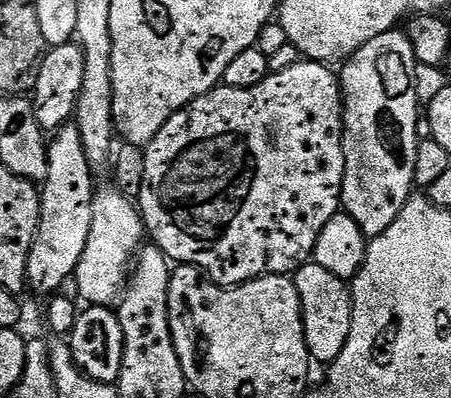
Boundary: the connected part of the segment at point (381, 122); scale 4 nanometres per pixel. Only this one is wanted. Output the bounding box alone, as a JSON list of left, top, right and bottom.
[338,32,422,240]

